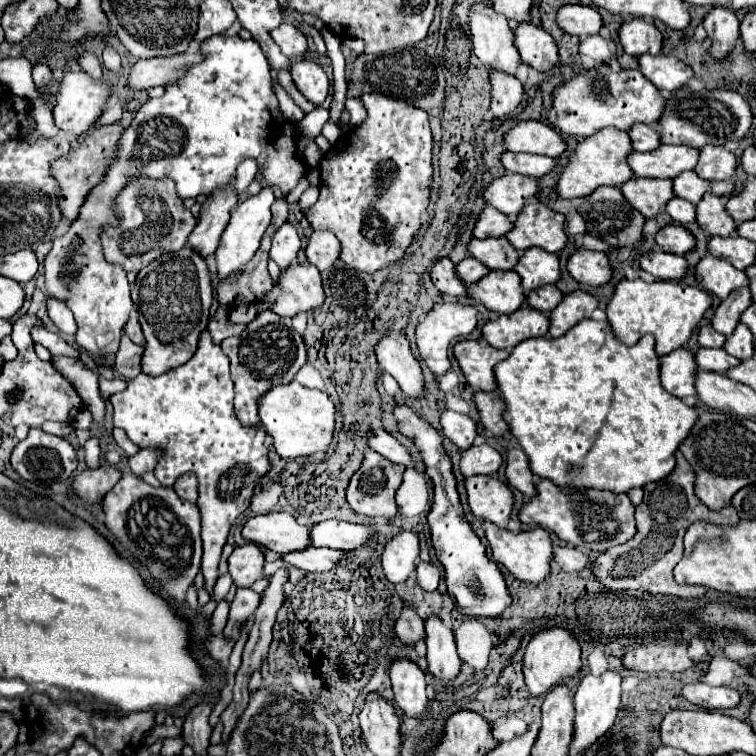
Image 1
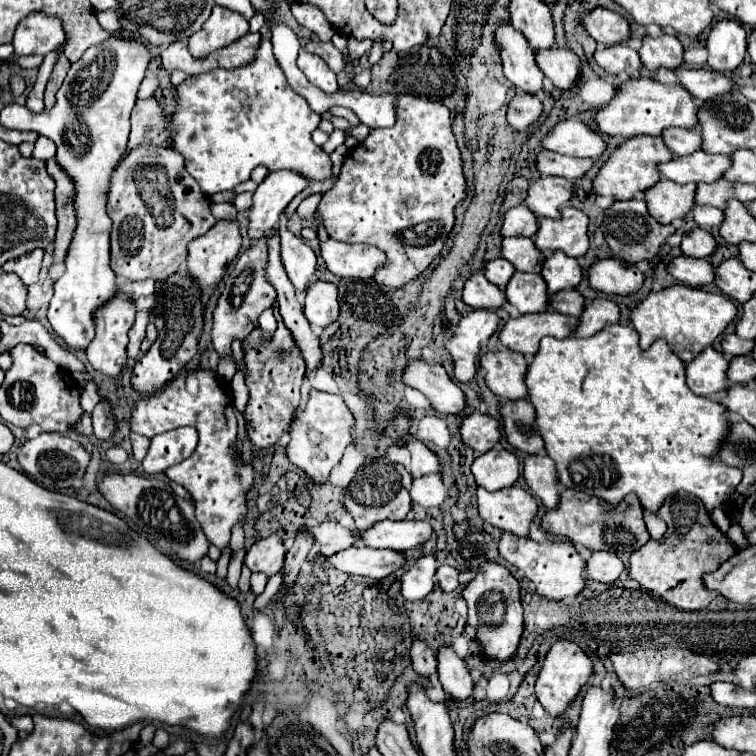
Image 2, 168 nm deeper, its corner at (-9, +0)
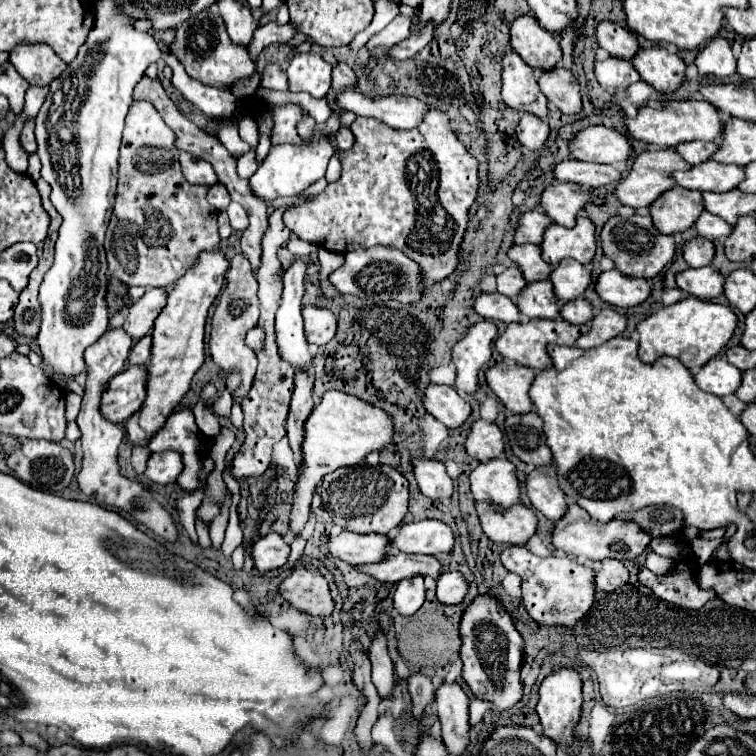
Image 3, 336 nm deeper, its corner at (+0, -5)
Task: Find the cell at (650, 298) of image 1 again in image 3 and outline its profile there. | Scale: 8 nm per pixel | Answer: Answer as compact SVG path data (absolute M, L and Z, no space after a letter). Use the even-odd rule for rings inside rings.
M690 296L676 304L660 306L648 318L638 322L636 326L636 332L640 334L638 356L642 362L650 364L658 356L668 354L678 358L694 374L726 346L734 328L736 328L736 314L728 306Z

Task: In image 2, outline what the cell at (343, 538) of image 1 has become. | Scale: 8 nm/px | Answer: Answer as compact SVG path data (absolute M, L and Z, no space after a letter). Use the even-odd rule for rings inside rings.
M381 521L367 531L359 531L359 535L367 547L407 551L429 541L433 527L427 521Z

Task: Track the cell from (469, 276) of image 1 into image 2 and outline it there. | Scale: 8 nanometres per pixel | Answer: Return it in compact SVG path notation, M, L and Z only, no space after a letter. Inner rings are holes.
M503 257L501 259L493 259L493 261L487 261L487 265L485 265L485 277L491 283L499 285L501 289L505 289L505 285L513 277L513 273L515 273L513 265L509 261L505 261Z

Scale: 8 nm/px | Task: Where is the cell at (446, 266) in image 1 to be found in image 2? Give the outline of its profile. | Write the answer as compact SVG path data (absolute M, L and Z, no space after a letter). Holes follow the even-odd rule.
M477 271L465 283L463 301L473 309L499 309L507 303L507 297L497 285L487 281L483 271Z

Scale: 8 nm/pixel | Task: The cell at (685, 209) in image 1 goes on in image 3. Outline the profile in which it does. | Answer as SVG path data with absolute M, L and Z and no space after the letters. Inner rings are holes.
M702 212L694 226L696 226L698 234L708 240L716 240L716 238L724 240L732 232L732 226L728 222L724 222L722 218L718 218L714 214L708 214L708 212Z

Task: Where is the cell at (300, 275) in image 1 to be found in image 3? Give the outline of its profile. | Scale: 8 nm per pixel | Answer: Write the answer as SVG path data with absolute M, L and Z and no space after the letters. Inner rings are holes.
M304 306L304 336L310 344L322 346L332 340L336 334L336 316L328 308L320 306Z

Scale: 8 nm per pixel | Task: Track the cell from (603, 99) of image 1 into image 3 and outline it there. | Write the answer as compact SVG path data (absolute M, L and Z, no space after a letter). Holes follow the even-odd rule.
M666 100L662 102L662 108L642 106L634 118L624 116L624 126L630 138L654 146L676 146L690 140L708 142L722 134L722 118L718 116L718 110L712 108L712 104L706 100Z

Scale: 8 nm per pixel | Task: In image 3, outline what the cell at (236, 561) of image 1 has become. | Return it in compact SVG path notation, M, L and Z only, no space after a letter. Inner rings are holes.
M268 534L258 538L252 544L250 550L252 558L254 558L254 566L258 572L268 572L274 568L282 568L288 560L290 554L290 546L286 544L286 540L280 534Z

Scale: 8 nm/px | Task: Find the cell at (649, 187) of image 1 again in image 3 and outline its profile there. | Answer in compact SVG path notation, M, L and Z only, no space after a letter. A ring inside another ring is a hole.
M674 186L660 194L656 202L650 204L650 216L662 234L674 234L684 232L690 228L704 206L700 206L700 192L686 190L680 186Z

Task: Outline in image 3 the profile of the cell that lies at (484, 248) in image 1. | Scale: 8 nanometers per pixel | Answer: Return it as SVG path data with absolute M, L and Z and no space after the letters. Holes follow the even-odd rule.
M536 244L510 246L508 258L520 266L526 282L546 280L548 274L552 272L552 266L548 266L544 260L540 260L540 248Z

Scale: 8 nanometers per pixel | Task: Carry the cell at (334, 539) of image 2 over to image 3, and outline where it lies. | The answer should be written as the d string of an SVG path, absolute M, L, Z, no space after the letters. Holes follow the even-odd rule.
M344 530L338 536L328 536L328 554L352 566L380 562L388 552L388 542L390 538L382 534L354 534Z

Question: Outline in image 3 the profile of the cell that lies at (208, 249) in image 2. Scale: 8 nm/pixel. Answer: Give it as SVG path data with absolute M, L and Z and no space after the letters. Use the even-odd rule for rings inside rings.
M222 250L200 252L194 266L174 282L174 290L168 294L168 304L156 318L152 330L152 360L148 368L148 394L144 406L126 420L126 434L134 446L144 446L190 390L192 376L204 362L204 324L208 308L220 294L226 270L228 260Z

